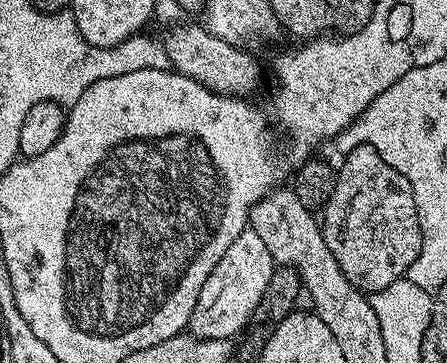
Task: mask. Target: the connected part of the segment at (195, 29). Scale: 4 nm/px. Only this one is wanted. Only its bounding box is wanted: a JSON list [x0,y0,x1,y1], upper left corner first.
[164,23,262,98]

